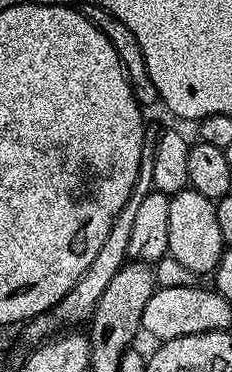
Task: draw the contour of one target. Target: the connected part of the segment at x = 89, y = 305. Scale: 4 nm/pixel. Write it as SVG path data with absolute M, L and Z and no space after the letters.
M148 127L146 129L145 139L142 140L141 145L140 171L136 175L134 190L128 203L124 203L120 215L116 215L116 219L112 223L112 231L108 231L100 251L96 254L96 259L92 259L92 263L88 263L88 271L84 271L84 275L80 275L80 279L70 288L70 293L64 295L64 299L60 299L51 312L42 313L21 326L24 344L30 345L29 347L37 347L55 336L60 327L78 327L81 326L78 325L81 321L82 324L89 322L91 315L96 311L96 303L100 303L100 295L104 295L104 291L108 288L110 280L115 277L116 271L120 271L120 267L125 265L130 257L129 239L132 237L132 225L138 214L140 203L144 202L144 199L154 189L152 183L153 161L156 159L156 143L159 141L159 135L160 131L157 128Z

